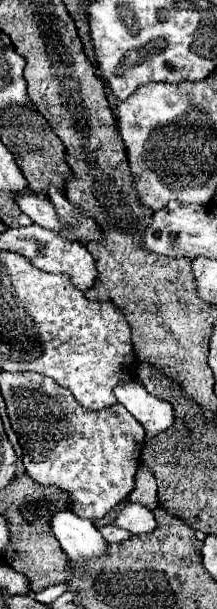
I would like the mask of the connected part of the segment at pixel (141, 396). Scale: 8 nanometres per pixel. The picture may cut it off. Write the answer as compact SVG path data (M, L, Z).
M138 382L116 386L114 394L118 402L122 402L124 408L142 424L148 438L154 438L158 432L164 432L174 422L172 406L148 394Z

